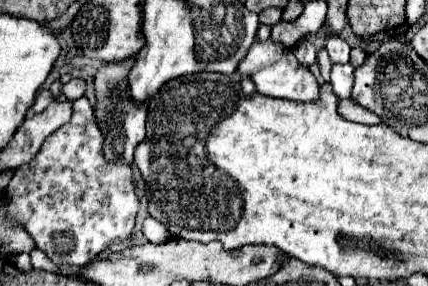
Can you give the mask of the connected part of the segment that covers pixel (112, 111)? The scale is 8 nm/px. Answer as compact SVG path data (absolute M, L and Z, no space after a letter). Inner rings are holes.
M134 59L120 61L120 63L104 63L94 73L92 85L94 85L94 117L96 125L104 135L104 159L110 163L126 163L132 165L134 161L134 149L138 143L146 137L146 115L148 115L148 103L136 103L130 97L128 91L128 73L134 65Z

